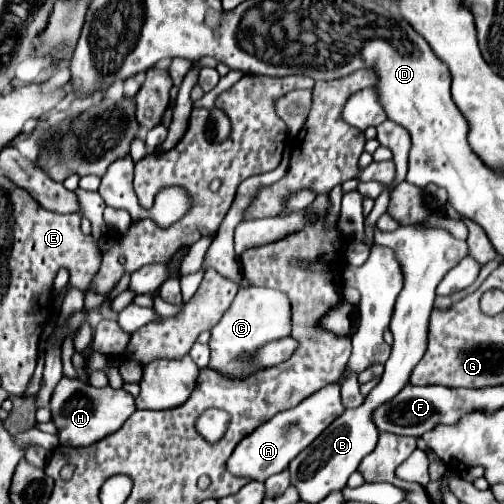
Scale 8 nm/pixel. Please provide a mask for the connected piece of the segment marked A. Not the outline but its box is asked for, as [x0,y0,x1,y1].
[227,383,345,481]

